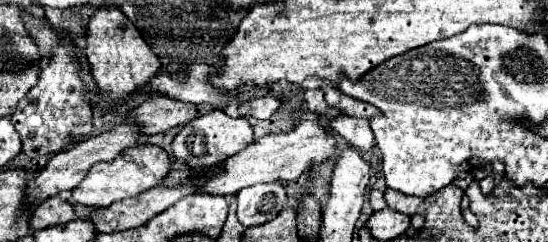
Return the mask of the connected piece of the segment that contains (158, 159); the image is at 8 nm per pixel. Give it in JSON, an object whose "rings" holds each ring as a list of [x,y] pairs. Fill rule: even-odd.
{"rings":[[[140,145],[134,149],[126,149],[112,163],[98,163],[90,167],[90,173],[80,181],[80,185],[72,191],[72,199],[80,205],[90,207],[110,207],[116,201],[138,197],[144,191],[160,185],[172,169],[170,155],[158,145]]]}

